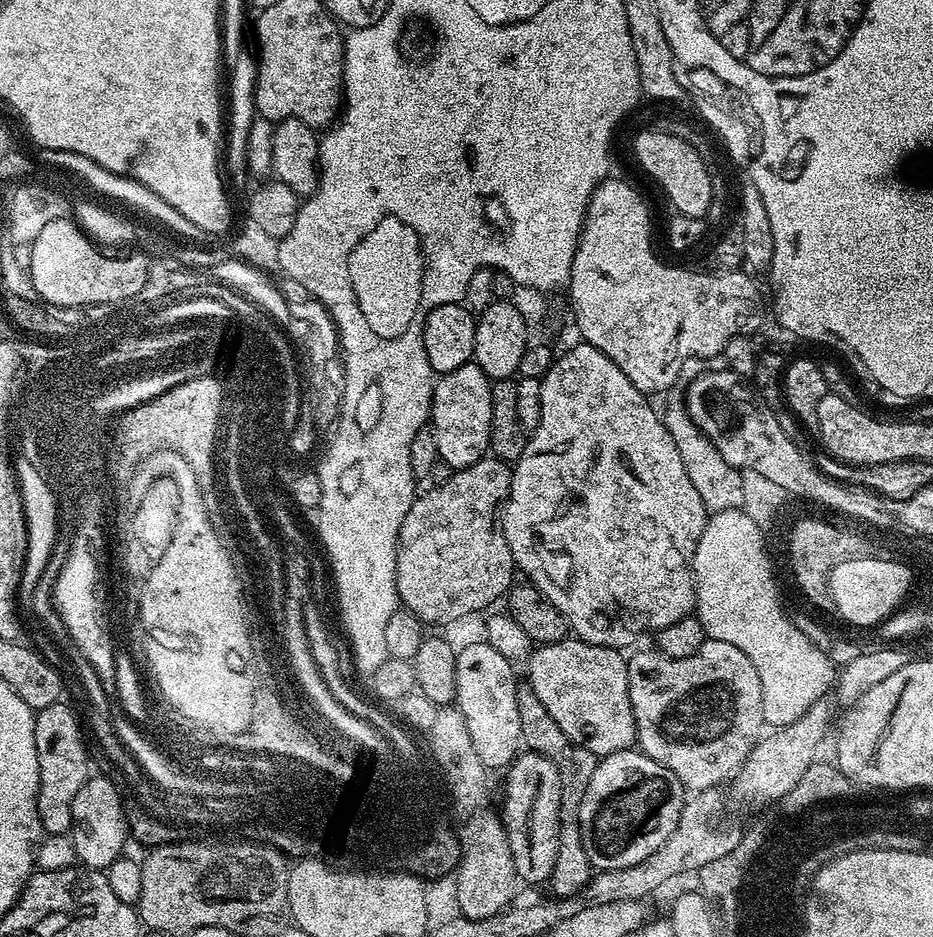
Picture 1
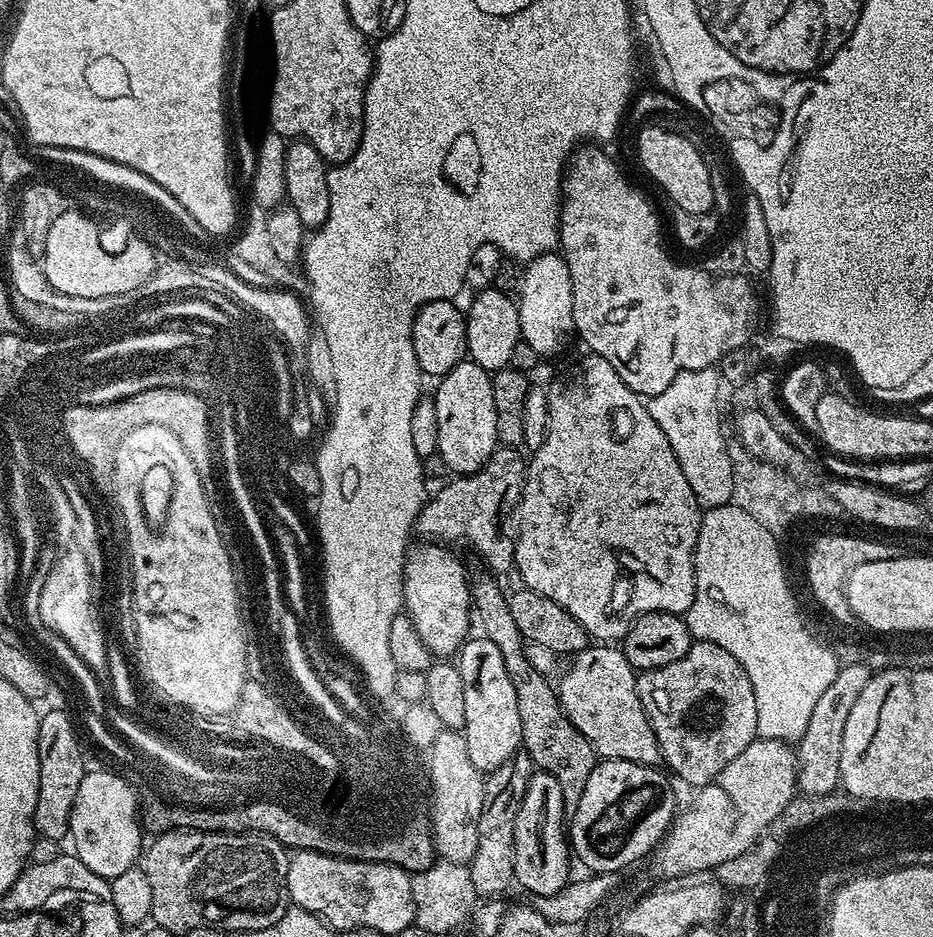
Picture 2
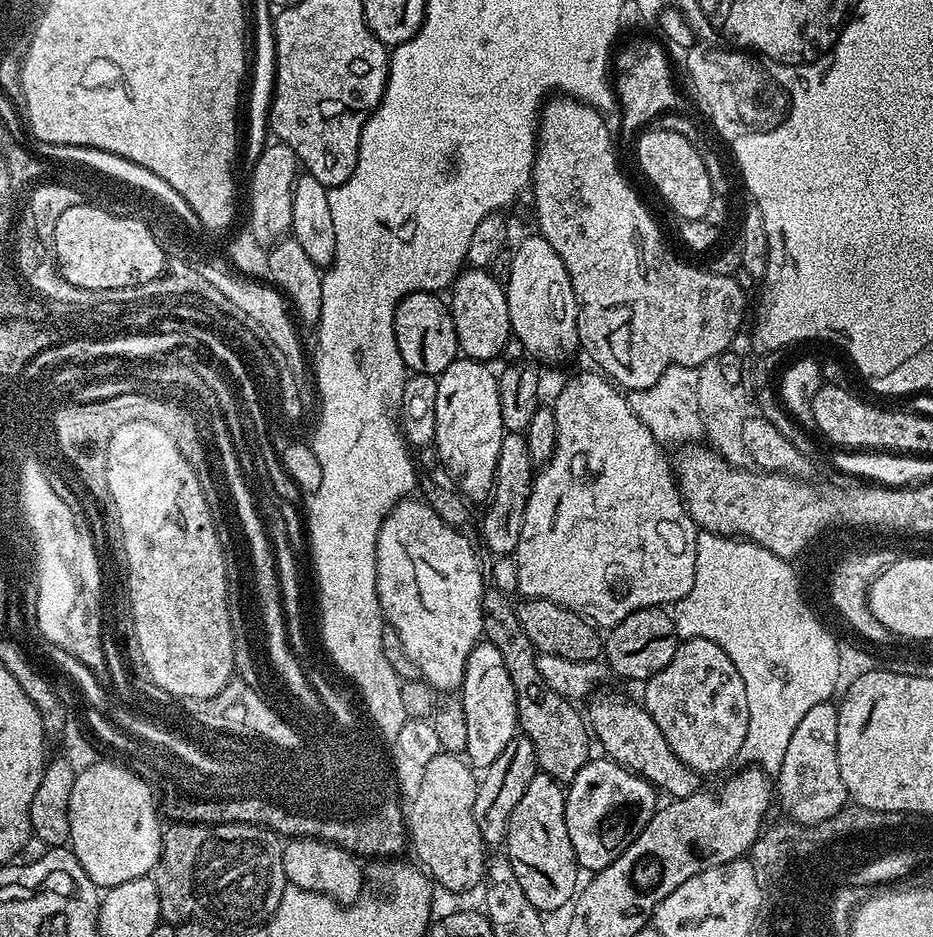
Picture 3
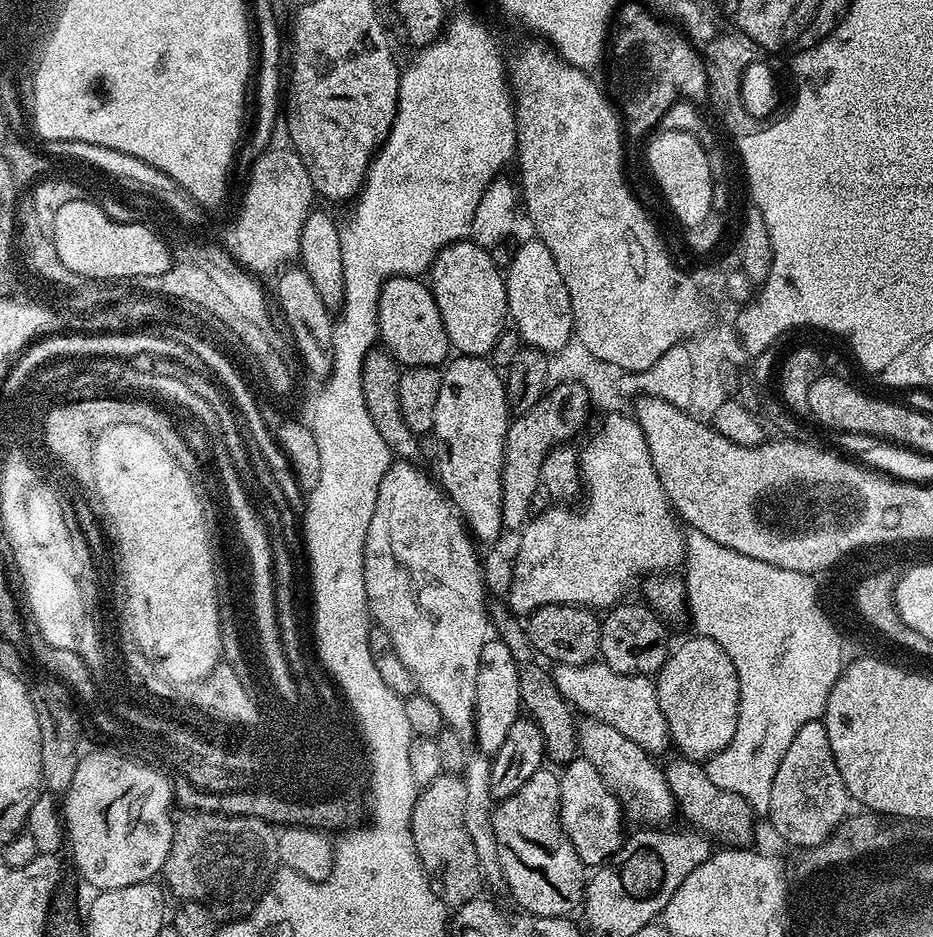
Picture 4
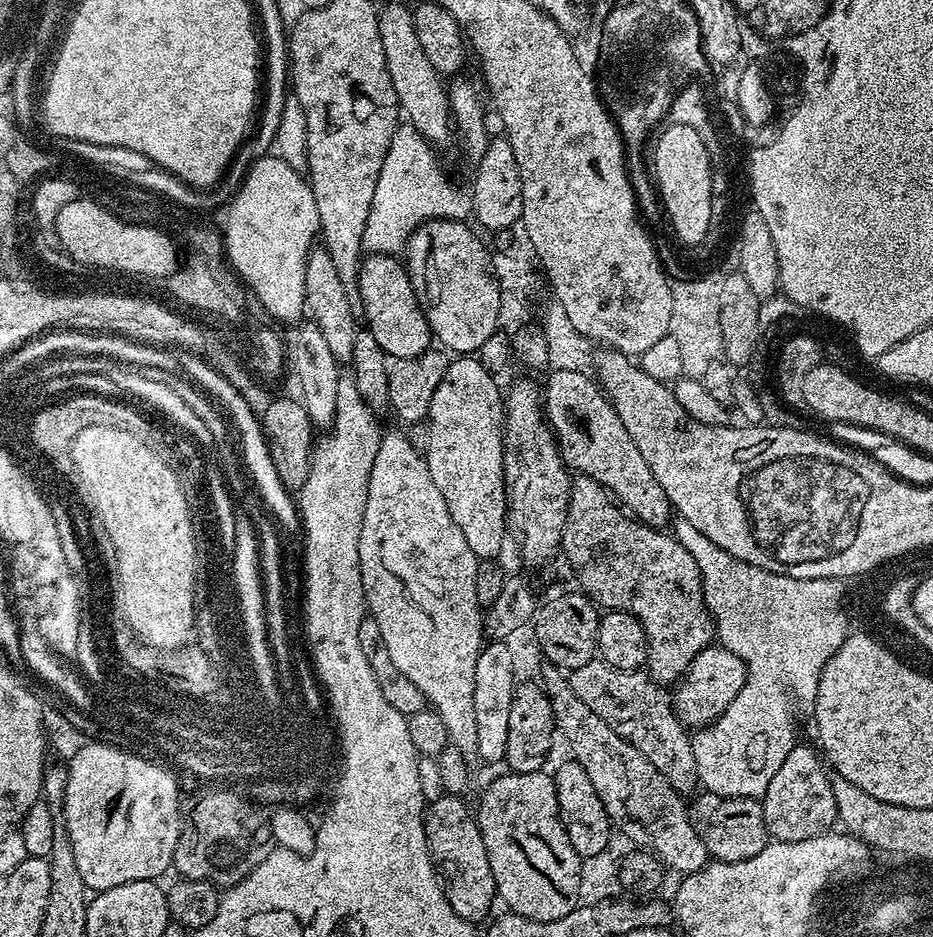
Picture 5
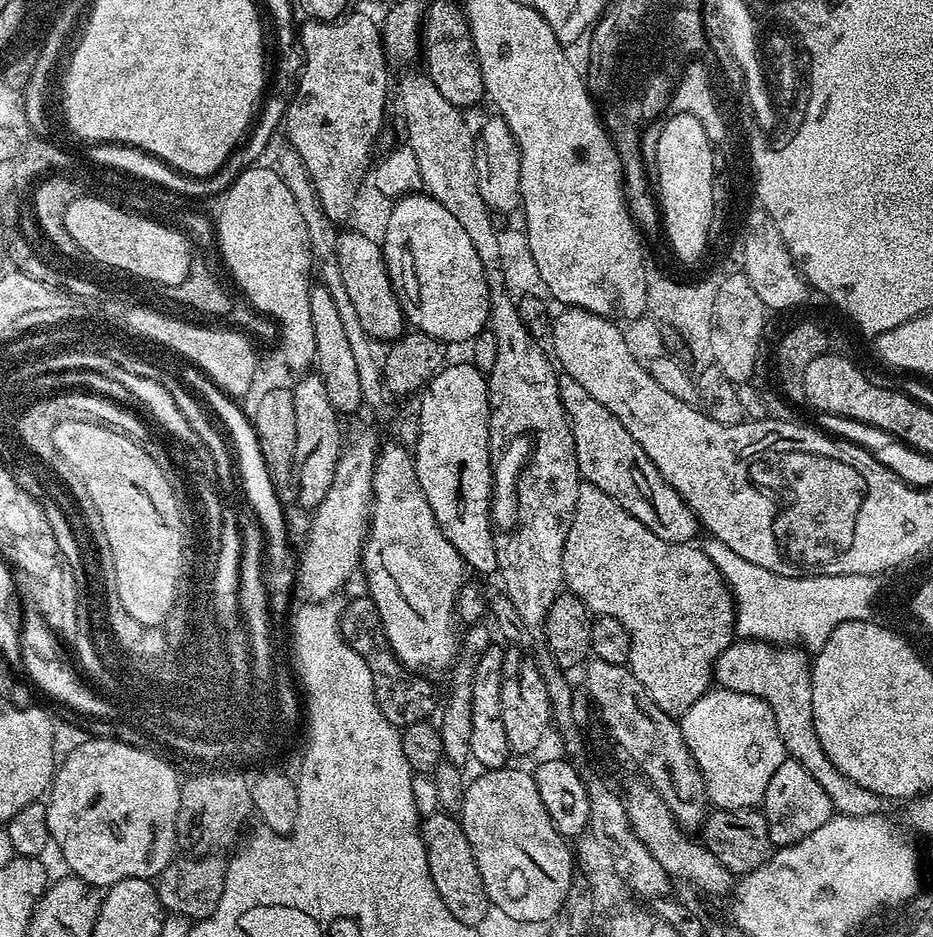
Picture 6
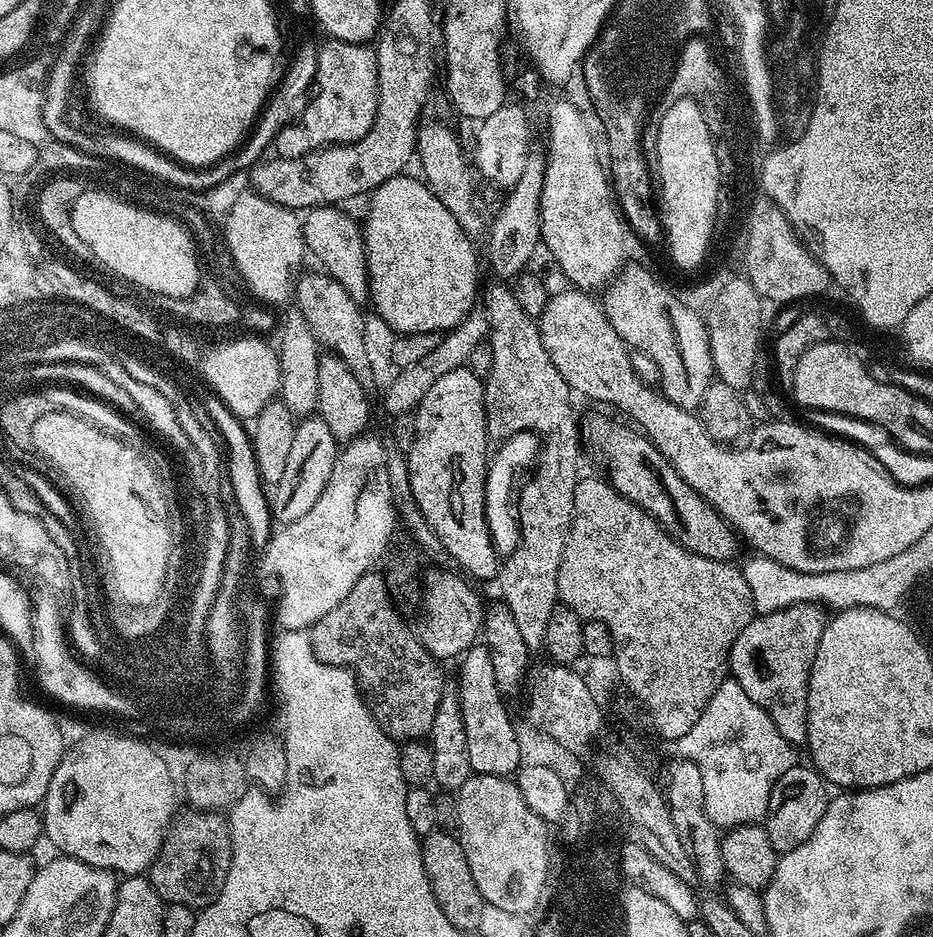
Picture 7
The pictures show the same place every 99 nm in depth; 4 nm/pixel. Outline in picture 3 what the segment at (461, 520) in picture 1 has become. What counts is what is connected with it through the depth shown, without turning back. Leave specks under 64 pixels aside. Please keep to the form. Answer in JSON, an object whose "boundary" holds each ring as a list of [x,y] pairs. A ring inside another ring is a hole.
{"boundary":[[[510,432],[502,438],[502,450],[498,454],[496,477],[492,483],[492,495],[482,520],[482,540],[496,556],[511,556],[518,546],[518,534],[522,534],[522,518],[534,479],[534,465],[523,435]]]}

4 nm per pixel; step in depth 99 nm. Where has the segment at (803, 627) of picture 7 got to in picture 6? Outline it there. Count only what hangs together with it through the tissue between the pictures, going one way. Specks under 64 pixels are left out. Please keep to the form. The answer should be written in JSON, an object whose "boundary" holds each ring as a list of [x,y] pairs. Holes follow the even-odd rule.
{"boundary":[[[741,638],[733,639],[730,646],[726,646],[726,650],[722,650],[722,654],[718,654],[716,666],[714,669],[714,680],[719,687],[730,690],[731,692],[745,692],[751,696],[762,698],[770,706],[770,710],[774,714],[774,722],[778,726],[778,734],[784,743],[784,751],[787,759],[798,762],[798,766],[803,766],[809,774],[818,781],[818,786],[822,786],[822,791],[825,792],[826,798],[830,798],[833,809],[842,816],[875,816],[883,813],[886,807],[885,801],[878,794],[874,794],[870,790],[866,790],[866,786],[858,786],[858,782],[850,782],[850,778],[846,778],[846,774],[842,774],[838,770],[838,766],[834,766],[834,762],[830,762],[830,758],[826,758],[826,750],[822,750],[822,742],[818,742],[818,730],[814,730],[814,702],[812,701],[812,669],[810,667],[810,656],[807,656],[800,648],[775,648],[772,644],[767,644],[764,640],[740,640]]]}

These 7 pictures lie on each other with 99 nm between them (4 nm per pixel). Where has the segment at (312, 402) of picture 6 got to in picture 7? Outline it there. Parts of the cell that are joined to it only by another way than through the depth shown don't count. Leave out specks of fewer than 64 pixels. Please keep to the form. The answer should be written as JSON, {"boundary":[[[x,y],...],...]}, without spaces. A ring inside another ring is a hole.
{"boundary":[[[319,414],[305,416],[297,423],[282,482],[274,486],[270,496],[272,519],[277,525],[298,522],[298,518],[310,514],[322,490],[326,490],[326,482],[330,482],[330,470],[334,470],[337,451],[338,442],[334,434],[330,434],[330,426],[326,426],[323,416]]]}

